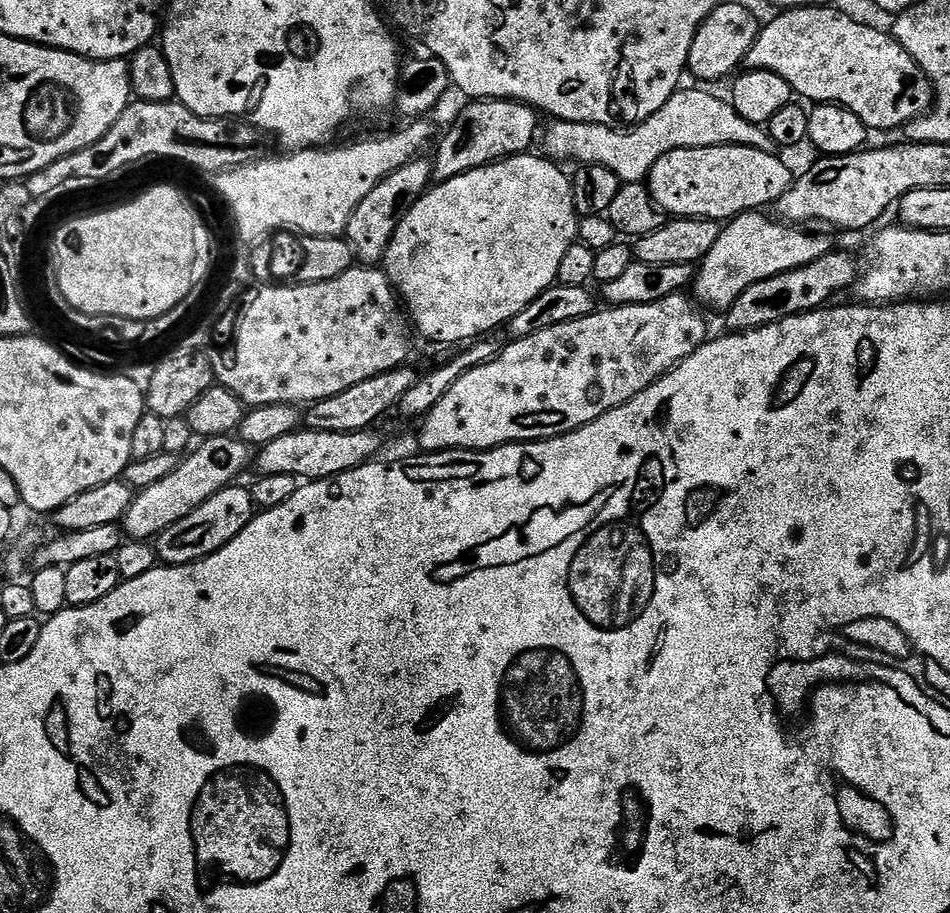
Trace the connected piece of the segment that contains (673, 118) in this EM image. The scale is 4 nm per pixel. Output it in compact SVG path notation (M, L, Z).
M687 86L676 91L666 106L662 106L662 110L629 128L611 128L569 120L552 120L549 125L542 132L542 152L547 159L553 162L573 160L576 166L606 166L606 170L614 170L617 178L625 184L647 181L654 162L658 162L662 154L670 154L670 150L716 145L742 145L743 148L758 149L772 155L777 155L780 150L767 131L761 125L747 122L742 114L734 110L731 101Z

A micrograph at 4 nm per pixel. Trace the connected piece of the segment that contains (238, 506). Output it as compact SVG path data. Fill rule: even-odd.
M233 486L224 488L214 498L202 502L198 510L186 514L174 526L162 530L160 535L155 537L154 547L161 565L170 564L193 564L207 556L213 556L218 549L226 546L253 518L254 505L252 494L247 487Z

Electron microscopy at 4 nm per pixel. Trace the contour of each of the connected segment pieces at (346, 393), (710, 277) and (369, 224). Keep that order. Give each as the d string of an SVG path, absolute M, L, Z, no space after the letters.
M401 366L394 370L386 370L386 374L366 378L366 382L358 382L358 386L350 386L350 390L342 390L342 394L334 394L330 398L322 398L314 404L307 405L302 416L303 427L334 434L371 429L391 408L393 411L406 394L406 390L414 386L418 372L408 367Z
M760 210L743 212L740 216L733 216L721 227L718 242L710 246L710 254L706 254L700 261L696 278L690 285L691 295L697 305L705 309L717 308L720 314L727 313L738 294L754 286L754 282L774 278L774 274L798 270L810 262L818 262L818 258L833 251L831 238L824 232L815 232L812 229L815 227L781 222L776 218L767 220L764 215Z
M417 158L394 170L394 174L390 174L382 183L374 186L374 190L370 190L366 198L362 198L346 229L347 242L361 265L376 266L383 261L386 250L394 238L396 225L400 224L408 211L423 198L432 183L431 159Z

